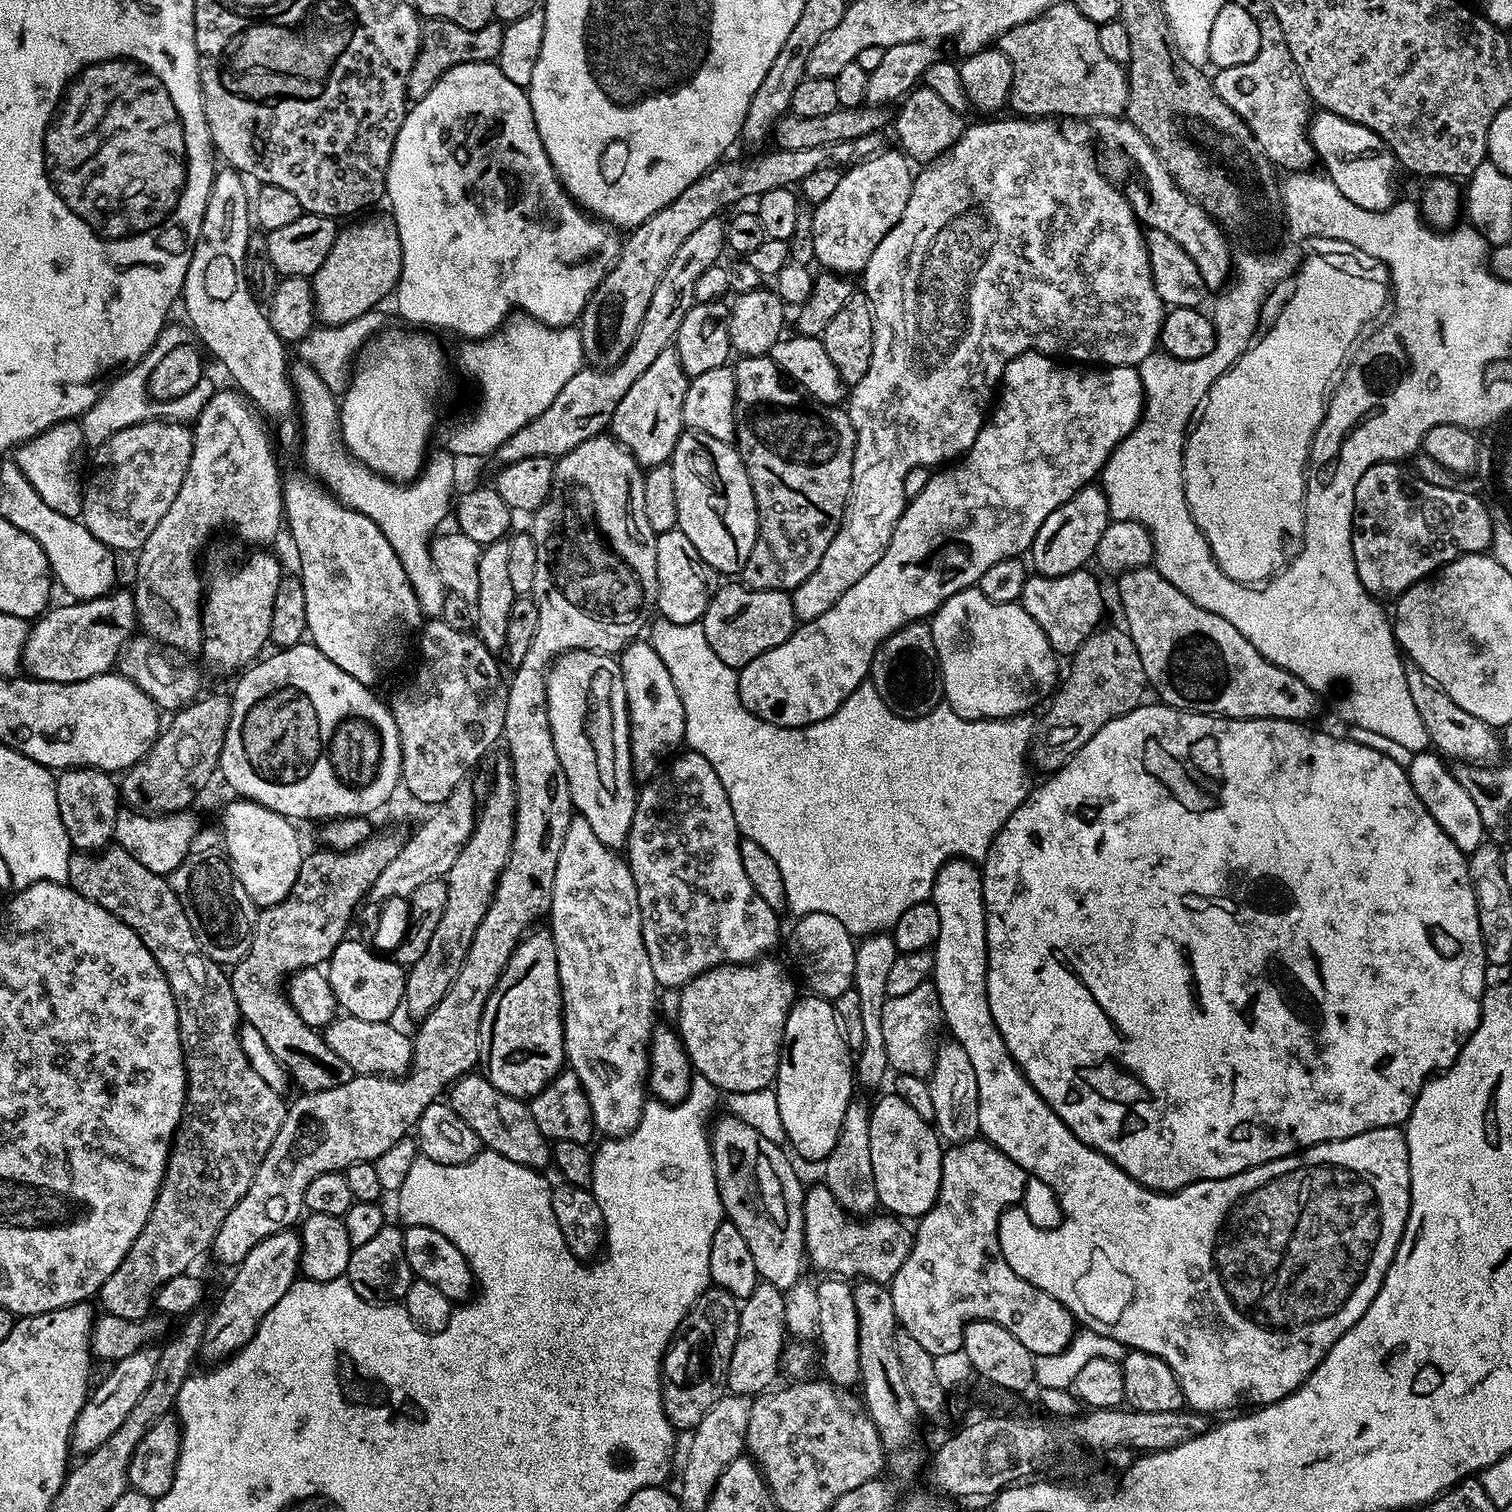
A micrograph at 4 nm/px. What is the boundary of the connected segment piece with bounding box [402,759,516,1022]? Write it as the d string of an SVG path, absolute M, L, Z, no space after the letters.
M507 759L496 764L496 773L492 776L492 785L488 788L488 797L483 797L476 817L476 829L458 854L454 866L450 866L446 883L446 910L442 910L442 919L434 934L430 937L430 946L426 946L426 954L418 958L406 972L404 977L403 1007L416 1022L430 1014L438 1002L450 990L454 978L458 978L458 970L462 970L462 962L466 962L466 954L470 950L470 942L474 942L474 934L486 914L496 889L498 878L508 861L512 849L512 827L516 822L516 783L512 777L512 765Z

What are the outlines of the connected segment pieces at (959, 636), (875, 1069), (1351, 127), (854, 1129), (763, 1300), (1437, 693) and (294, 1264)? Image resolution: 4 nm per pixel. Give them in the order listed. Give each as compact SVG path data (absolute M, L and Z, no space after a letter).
M973 586L946 598L946 602L942 602L939 610L932 613L930 623L934 650L940 663L943 699L947 707L953 708L962 718L1005 720L1011 716L1022 716L1031 713L1031 708L1040 699L1043 701L1057 687L1058 654L1050 646L1042 626L1038 626L1038 622L1034 622L1034 618L1026 614L1026 610L1019 602L990 602L990 598L981 594L979 587Z
M887 931L863 937L856 945L854 958L854 987L860 1000L862 1013L862 1046L854 1060L854 1080L857 1085L864 1088L876 1088L884 1080L884 1075L889 1075L890 1069L886 1058L886 1041L882 1038L882 1006L888 1001L886 994L886 973L894 967L894 958L898 955L891 935Z
M1320 110L1309 121L1309 140L1313 153L1325 166L1325 173L1354 206L1371 212L1385 212L1393 206L1396 200L1394 174L1398 172L1398 165L1393 153L1372 130L1333 112Z
M853 1098L846 1106L846 1118L842 1118L842 1130L834 1150L822 1161L822 1182L834 1194L834 1198L849 1214L872 1214L877 1211L878 1201L874 1186L874 1162L870 1162L870 1118L871 1107L860 1098Z
M758 1282L752 1293L739 1305L740 1329L728 1371L727 1391L731 1395L752 1398L769 1391L777 1383L776 1375L781 1375L786 1347L784 1323L788 1320L788 1308L784 1305L784 1296L785 1293L773 1284Z
M1405 663L1404 669L1406 670L1406 687L1410 689L1410 699L1414 701L1418 715L1426 725L1426 734L1431 747L1439 755L1445 758L1453 756L1451 759L1456 762L1496 762L1501 759L1502 740L1497 729L1474 718L1474 714L1466 714L1466 710L1462 710L1462 706L1458 706L1458 702L1454 702L1450 698L1450 694L1446 694L1446 690L1442 690L1442 686L1438 686L1438 682L1434 682L1434 678L1430 678L1430 674L1426 674L1426 670L1422 670L1417 664Z
M285 1230L258 1242L242 1262L235 1265L232 1281L224 1288L216 1309L211 1309L206 1334L202 1338L199 1359L215 1366L242 1351L254 1338L262 1318L274 1310L282 1294L295 1284L300 1272L300 1237L295 1231Z

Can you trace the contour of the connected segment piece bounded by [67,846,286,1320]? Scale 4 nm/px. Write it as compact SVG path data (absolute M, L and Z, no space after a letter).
M109 846L95 854L76 850L68 859L67 885L98 906L110 910L110 914L126 922L126 926L130 926L130 930L142 938L146 950L154 954L158 966L166 974L174 994L174 1006L178 1010L180 1045L188 1079L184 1113L180 1116L180 1125L172 1138L164 1181L160 1184L156 1201L150 1210L150 1218L146 1218L142 1234L134 1238L134 1246L130 1246L118 1270L106 1278L98 1293L98 1301L104 1307L101 1309L107 1315L126 1320L143 1320L153 1311L157 1290L170 1282L170 1278L185 1275L191 1269L188 1267L203 1252L207 1253L211 1249L218 1234L218 1226L222 1226L222 1218L226 1218L242 1194L246 1194L254 1174L258 1174L258 1166L262 1166L262 1158L266 1158L274 1138L278 1138L278 1130L284 1121L286 1100L281 1093L270 1090L270 1086L262 1082L262 1078L254 1071L254 1066L250 1066L246 1054L242 1054L242 1017L236 1005L229 973L200 951L194 930L172 885L161 873L146 870L138 858L119 846Z

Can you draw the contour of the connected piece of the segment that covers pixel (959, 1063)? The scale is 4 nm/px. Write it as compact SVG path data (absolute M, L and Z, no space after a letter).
M955 1042L940 1044L936 1049L936 1061L932 1072L927 1076L930 1099L934 1102L934 1127L941 1139L949 1145L964 1144L967 1140L977 1139L980 1127L978 1126L978 1078L974 1078L974 1066L970 1066L970 1058L966 1050Z

